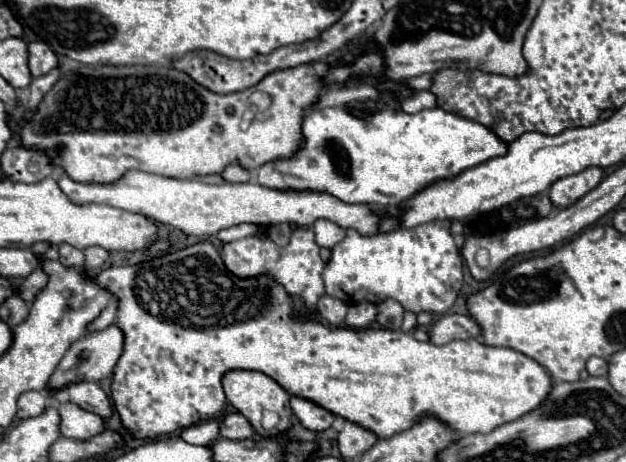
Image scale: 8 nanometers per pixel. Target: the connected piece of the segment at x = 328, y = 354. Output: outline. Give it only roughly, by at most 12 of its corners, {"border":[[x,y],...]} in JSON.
{"border":[[210,240],[94,274],[138,438],[222,376],[392,438],[488,434],[554,378],[512,348],[324,326]]}

